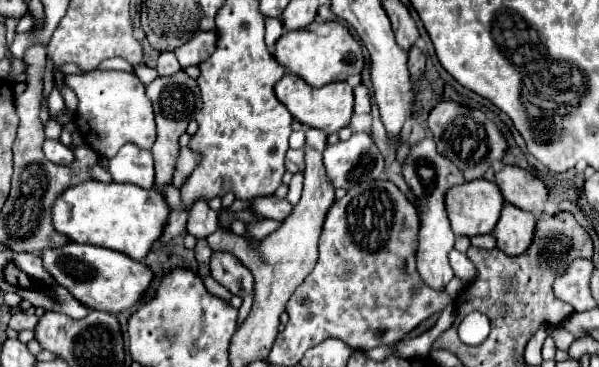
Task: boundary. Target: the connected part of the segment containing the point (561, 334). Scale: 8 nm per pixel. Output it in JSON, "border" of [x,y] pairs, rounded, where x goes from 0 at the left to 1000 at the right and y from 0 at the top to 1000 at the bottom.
{"border":[[[942,891],[922,896],[922,924],[925,924],[925,935],[928,935],[932,951],[948,951],[962,929],[962,918],[952,902],[945,902]]]}

